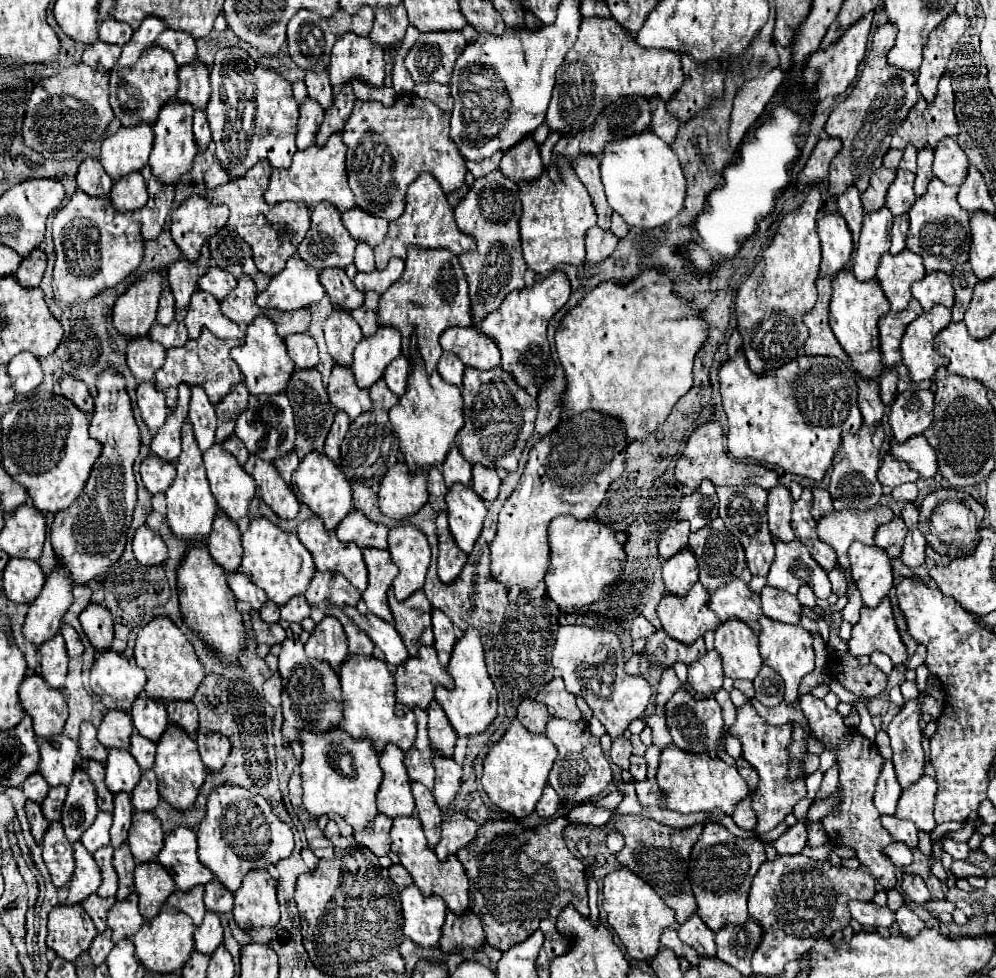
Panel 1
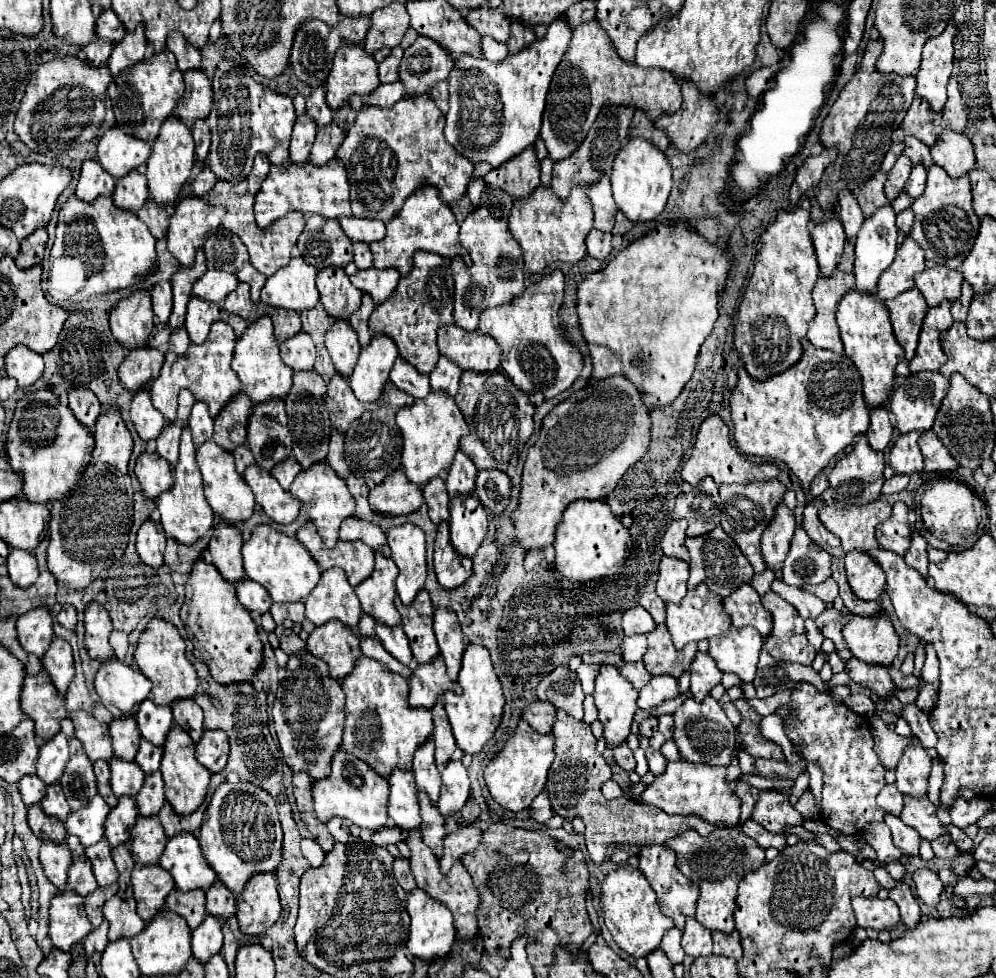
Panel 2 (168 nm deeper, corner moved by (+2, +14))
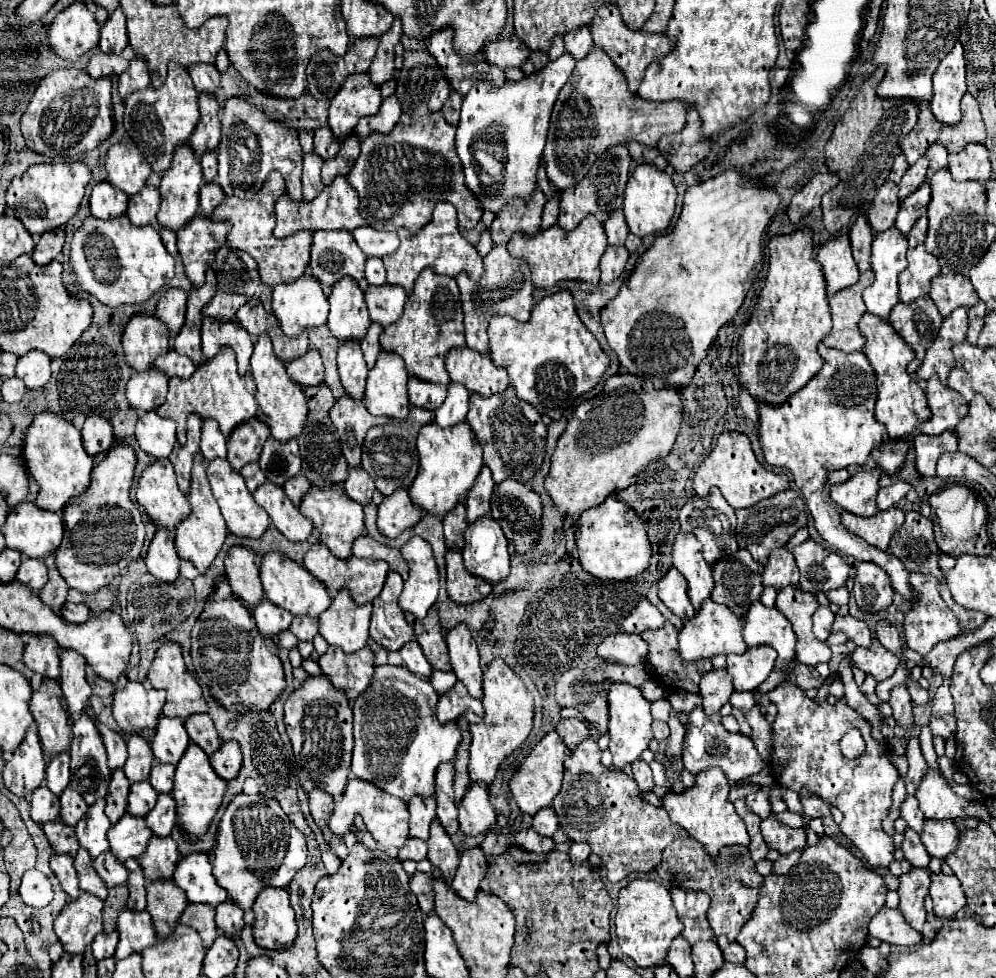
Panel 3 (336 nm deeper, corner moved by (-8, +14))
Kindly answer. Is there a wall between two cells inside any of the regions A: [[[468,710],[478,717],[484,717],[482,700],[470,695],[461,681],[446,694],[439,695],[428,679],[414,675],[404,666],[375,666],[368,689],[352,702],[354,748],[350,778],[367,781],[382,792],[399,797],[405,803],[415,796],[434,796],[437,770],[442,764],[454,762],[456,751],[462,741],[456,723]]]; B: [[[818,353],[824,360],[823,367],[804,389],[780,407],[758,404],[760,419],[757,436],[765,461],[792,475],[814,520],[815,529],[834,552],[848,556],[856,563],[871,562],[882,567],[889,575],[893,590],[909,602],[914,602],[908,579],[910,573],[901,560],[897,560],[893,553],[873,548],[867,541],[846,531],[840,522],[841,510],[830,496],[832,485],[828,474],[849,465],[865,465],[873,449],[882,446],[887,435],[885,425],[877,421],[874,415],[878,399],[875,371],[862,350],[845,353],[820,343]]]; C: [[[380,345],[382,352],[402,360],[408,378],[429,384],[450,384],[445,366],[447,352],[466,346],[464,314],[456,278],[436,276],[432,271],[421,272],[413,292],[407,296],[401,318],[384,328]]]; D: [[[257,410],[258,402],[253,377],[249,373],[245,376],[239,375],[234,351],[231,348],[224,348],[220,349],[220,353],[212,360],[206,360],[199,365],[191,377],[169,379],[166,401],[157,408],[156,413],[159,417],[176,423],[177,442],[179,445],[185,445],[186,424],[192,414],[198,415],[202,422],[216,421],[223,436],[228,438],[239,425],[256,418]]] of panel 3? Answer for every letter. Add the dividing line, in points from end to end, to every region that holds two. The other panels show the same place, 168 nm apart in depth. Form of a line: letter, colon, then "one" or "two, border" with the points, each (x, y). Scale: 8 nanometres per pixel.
A: two, border (440, 695), (435, 706), (437, 719), (443, 724), (455, 724)
B: one
C: one
D: one

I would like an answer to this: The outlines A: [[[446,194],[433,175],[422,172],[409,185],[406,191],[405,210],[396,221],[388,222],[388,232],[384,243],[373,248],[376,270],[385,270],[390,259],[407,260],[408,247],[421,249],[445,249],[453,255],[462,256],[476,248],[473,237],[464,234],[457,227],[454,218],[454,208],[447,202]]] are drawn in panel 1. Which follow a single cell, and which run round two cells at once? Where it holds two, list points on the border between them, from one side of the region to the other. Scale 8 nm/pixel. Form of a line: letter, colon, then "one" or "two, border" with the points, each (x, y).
A: one

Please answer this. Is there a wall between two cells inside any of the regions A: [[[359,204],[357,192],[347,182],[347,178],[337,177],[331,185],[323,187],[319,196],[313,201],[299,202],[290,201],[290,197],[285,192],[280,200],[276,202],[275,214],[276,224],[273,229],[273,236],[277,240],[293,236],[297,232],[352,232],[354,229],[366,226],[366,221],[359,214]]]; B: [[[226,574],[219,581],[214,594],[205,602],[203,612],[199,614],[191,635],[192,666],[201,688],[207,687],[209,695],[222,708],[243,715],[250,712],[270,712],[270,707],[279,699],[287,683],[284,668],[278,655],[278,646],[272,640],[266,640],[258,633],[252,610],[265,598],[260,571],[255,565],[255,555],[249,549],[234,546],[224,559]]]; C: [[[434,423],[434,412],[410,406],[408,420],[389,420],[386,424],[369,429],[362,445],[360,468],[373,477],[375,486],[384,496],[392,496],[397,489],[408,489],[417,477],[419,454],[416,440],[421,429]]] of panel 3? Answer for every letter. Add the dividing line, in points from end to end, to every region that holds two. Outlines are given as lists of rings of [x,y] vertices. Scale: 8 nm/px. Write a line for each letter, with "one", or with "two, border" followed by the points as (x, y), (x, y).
A: one
B: two, border (224, 578), (230, 590), (250, 611)
C: one

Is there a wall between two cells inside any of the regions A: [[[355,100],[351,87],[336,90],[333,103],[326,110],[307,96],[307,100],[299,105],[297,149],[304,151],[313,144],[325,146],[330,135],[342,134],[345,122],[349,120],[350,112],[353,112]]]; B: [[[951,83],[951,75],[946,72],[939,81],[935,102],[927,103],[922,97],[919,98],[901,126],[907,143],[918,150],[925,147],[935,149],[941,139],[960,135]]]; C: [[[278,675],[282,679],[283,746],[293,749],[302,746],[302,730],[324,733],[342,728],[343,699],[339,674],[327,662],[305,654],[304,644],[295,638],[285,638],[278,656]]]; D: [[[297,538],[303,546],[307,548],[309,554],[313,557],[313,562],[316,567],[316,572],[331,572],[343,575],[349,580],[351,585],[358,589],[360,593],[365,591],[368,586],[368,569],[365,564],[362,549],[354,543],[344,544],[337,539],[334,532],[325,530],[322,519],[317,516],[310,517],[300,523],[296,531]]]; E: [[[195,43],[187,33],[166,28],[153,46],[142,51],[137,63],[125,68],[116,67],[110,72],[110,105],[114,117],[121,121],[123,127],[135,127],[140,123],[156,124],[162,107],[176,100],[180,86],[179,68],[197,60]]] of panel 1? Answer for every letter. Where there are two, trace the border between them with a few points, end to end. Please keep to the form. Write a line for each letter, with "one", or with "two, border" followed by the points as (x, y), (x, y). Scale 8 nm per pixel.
A: two, border (324, 110), (319, 127), (314, 143)
B: one
C: one
D: one
E: two, border (155, 44), (165, 48), (179, 67)

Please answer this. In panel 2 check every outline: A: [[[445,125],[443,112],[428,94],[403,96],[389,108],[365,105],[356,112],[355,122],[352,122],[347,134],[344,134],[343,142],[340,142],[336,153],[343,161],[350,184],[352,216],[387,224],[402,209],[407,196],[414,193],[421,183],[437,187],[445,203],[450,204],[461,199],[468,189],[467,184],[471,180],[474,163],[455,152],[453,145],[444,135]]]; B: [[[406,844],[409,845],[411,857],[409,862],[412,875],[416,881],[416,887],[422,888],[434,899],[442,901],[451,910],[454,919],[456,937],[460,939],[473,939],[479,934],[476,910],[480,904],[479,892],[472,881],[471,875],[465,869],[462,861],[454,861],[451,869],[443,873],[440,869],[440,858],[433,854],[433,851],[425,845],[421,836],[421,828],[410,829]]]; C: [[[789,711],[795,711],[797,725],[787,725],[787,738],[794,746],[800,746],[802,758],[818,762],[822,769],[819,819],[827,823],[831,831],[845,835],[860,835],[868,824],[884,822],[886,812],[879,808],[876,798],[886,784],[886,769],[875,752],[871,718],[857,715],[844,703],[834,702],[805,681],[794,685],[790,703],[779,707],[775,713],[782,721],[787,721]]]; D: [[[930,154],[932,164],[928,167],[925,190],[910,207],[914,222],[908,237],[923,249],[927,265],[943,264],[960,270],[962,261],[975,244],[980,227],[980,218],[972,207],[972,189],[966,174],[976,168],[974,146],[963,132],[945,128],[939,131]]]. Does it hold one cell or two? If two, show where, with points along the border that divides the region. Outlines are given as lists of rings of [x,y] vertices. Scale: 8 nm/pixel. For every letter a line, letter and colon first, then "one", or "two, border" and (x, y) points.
A: one
B: one
C: one
D: two, border (932, 162), (936, 162), (951, 177), (966, 174)

